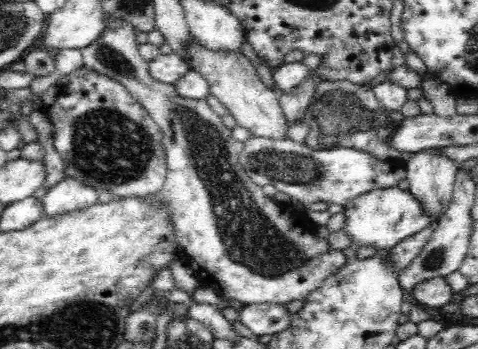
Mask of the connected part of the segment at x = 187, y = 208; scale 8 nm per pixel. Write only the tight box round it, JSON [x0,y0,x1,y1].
[81,21,349,308]

